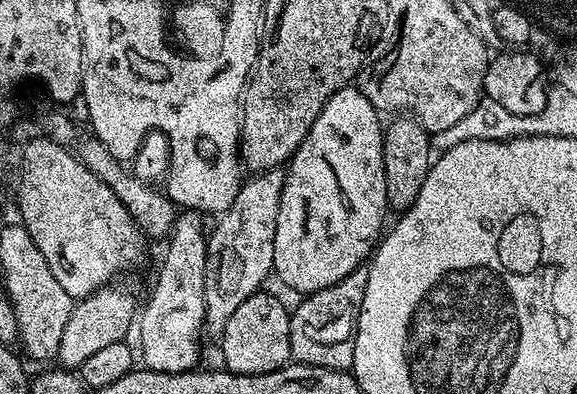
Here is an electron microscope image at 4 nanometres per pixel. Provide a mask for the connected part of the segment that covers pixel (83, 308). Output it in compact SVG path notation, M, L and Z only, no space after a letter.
M121 282L107 284L94 294L77 299L72 305L70 322L66 322L66 330L62 332L62 346L58 346L56 360L59 367L65 370L79 370L86 358L91 358L97 350L110 346L110 342L118 342L127 337L127 332L134 328L138 316L138 300L136 296Z

